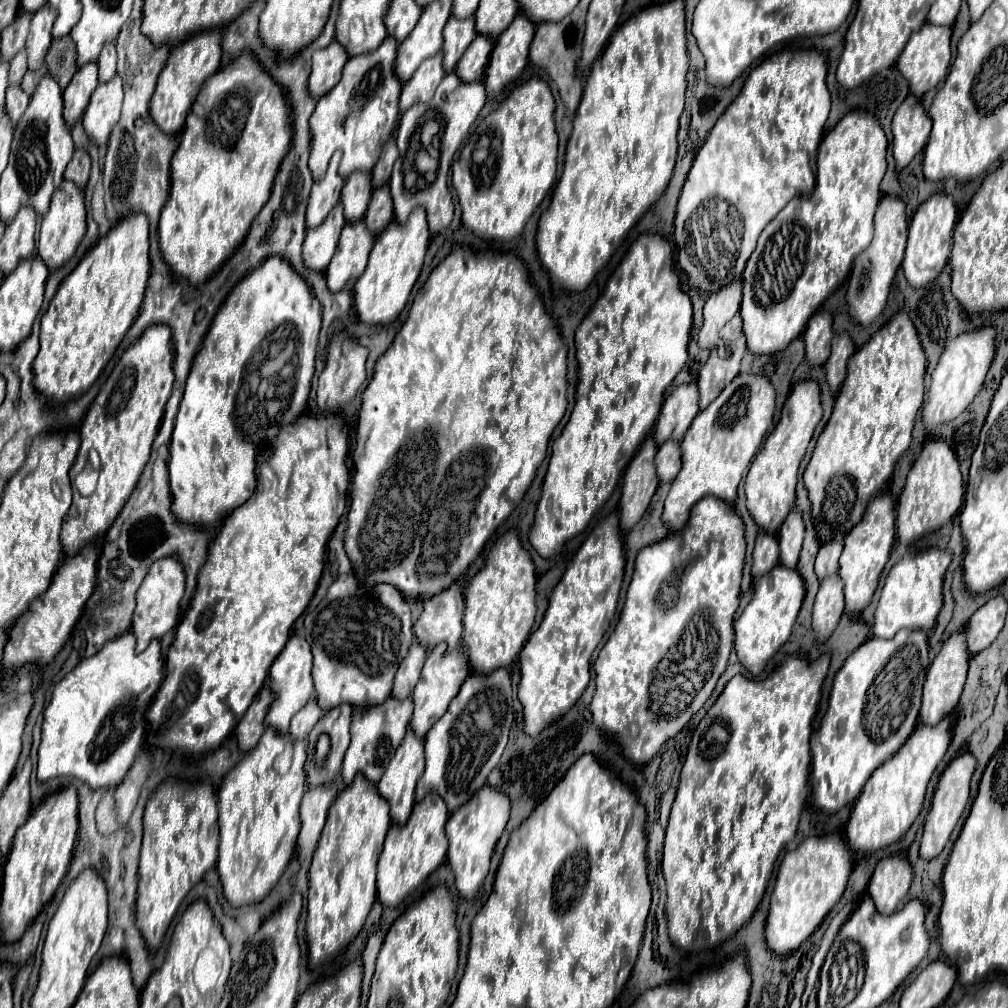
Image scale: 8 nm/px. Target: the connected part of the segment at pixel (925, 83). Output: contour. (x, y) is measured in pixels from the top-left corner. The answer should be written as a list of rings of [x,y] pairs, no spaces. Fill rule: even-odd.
[[[924,23],[920,27],[920,31],[916,31],[908,39],[908,43],[898,59],[898,69],[908,79],[912,95],[922,97],[926,91],[934,89],[946,77],[948,63],[950,63],[950,35],[952,35],[950,27],[938,27],[932,23]]]

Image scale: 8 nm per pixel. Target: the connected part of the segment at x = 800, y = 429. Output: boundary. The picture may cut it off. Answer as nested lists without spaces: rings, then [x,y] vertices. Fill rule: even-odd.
[[[812,379],[796,383],[782,407],[778,425],[768,435],[760,453],[754,457],[748,477],[746,477],[746,485],[744,485],[746,507],[762,531],[776,533],[780,529],[782,521],[786,519],[786,515],[790,513],[790,509],[794,507],[798,467],[804,459],[804,453],[808,449],[808,443],[810,443],[820,419],[822,419],[820,385]]]

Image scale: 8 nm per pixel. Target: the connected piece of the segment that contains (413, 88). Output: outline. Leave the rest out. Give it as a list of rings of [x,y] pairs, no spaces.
[[[442,51],[430,59],[426,59],[416,73],[412,75],[412,79],[408,83],[404,83],[402,87],[402,95],[400,95],[400,111],[408,111],[408,107],[414,101],[422,101],[428,103],[428,99],[432,99],[432,95],[436,93],[436,87],[440,85],[440,79],[444,77],[444,55]]]

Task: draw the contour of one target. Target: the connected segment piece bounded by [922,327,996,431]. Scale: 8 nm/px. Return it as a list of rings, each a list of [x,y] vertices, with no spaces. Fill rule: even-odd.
[[[980,327],[976,331],[962,333],[956,339],[948,341],[948,345],[944,347],[940,355],[936,371],[932,373],[928,401],[922,411],[928,431],[932,431],[940,423],[948,423],[956,419],[962,411],[966,411],[966,407],[974,401],[974,397],[982,389],[982,383],[986,379],[986,373],[992,365],[994,355],[996,355],[996,329],[994,327]]]

